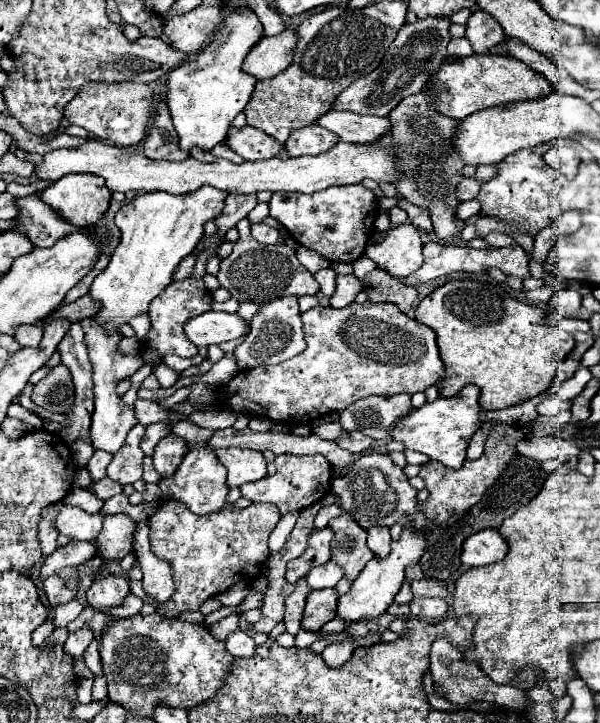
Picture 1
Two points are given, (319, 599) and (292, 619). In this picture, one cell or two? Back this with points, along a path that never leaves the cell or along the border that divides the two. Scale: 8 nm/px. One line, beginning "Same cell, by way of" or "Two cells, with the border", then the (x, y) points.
Two cells, with the border (301, 629), (301, 620), (303, 619), (307, 596), (309, 595), (309, 592), (312, 592), (312, 590)

